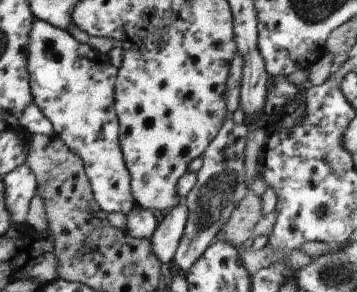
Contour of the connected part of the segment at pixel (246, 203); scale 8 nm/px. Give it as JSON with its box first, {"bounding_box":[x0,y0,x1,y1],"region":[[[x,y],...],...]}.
{"bounding_box":[218,190,264,248],"region":[[[249,190],[248,194],[240,202],[240,206],[230,214],[226,224],[222,226],[218,239],[221,237],[224,242],[230,242],[237,248],[243,242],[252,237],[256,224],[264,218],[262,212],[262,196]]]}

